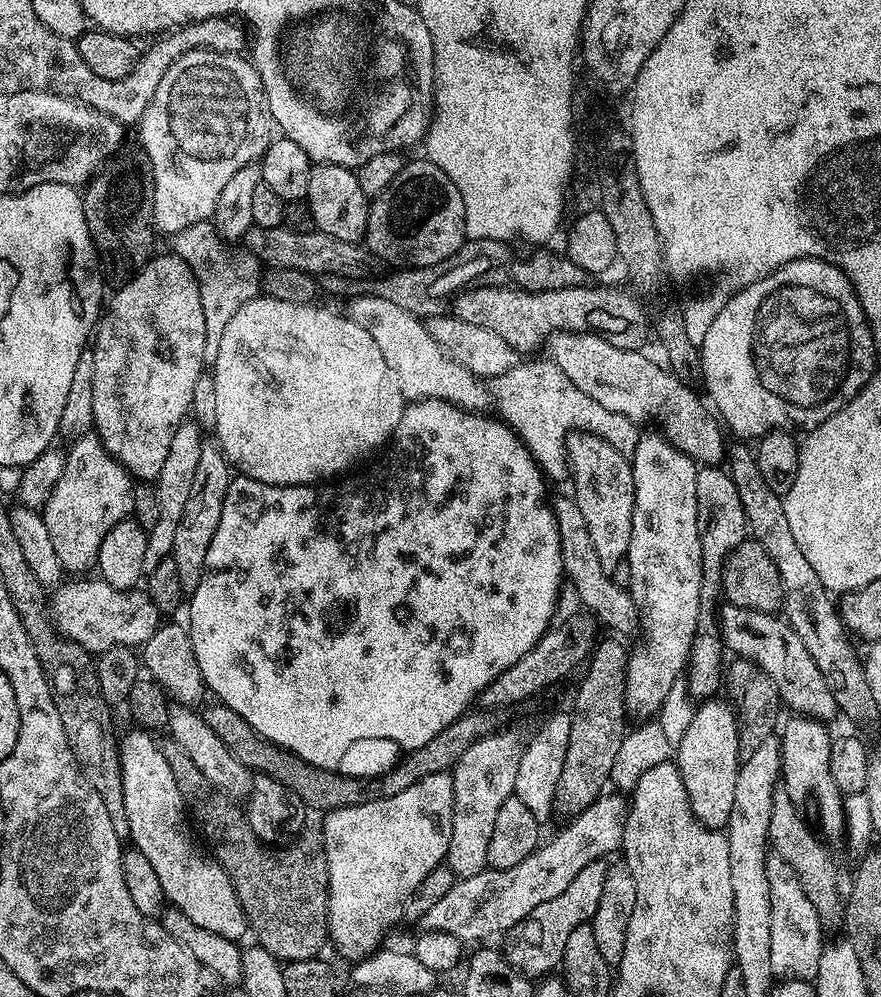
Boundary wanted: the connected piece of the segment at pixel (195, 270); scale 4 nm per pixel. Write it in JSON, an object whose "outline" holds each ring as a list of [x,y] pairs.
{"outline":[[[211,222],[186,226],[171,233],[171,251],[194,274],[202,298],[202,315],[206,317],[205,365],[215,365],[218,346],[222,342],[222,330],[226,330],[230,318],[248,300],[254,299],[261,291],[262,264],[254,253],[240,246],[237,252],[227,252],[220,241],[217,225]]]}

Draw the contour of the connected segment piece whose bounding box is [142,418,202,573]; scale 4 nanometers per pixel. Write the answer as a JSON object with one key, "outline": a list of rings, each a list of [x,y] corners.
{"outline":[[[185,418],[174,430],[174,438],[170,438],[170,454],[166,454],[166,462],[162,462],[162,470],[154,483],[158,494],[158,520],[152,528],[147,529],[148,541],[145,553],[142,554],[144,572],[149,573],[158,566],[158,562],[169,559],[174,546],[174,530],[178,530],[178,522],[182,518],[182,510],[186,510],[186,498],[190,498],[190,482],[194,482],[194,469],[198,466],[198,458],[202,454],[200,448],[202,431],[192,418]]]}

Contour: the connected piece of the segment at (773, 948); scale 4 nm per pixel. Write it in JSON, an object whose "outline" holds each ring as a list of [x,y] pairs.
{"outline":[[[768,862],[765,866],[766,882],[769,886],[770,906],[770,963],[776,978],[786,980],[815,981],[818,962],[826,947],[822,921],[814,902],[806,898],[794,866],[783,862]]]}

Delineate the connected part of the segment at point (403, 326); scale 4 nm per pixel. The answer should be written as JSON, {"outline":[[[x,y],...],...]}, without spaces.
{"outline":[[[367,294],[351,297],[347,303],[349,303],[348,309],[346,309],[348,319],[358,326],[362,326],[366,330],[366,334],[370,334],[370,338],[374,338],[378,350],[382,350],[382,358],[386,358],[386,366],[390,366],[390,370],[394,370],[394,378],[398,378],[398,386],[402,386],[405,401],[444,400],[448,404],[456,404],[465,410],[477,407],[475,404],[478,377],[470,370],[466,370],[466,366],[458,366],[458,362],[451,360],[441,350],[438,342],[434,342],[434,338],[430,338],[425,321],[421,317],[402,310],[402,306],[394,306],[394,302],[386,302],[386,298]]]}

